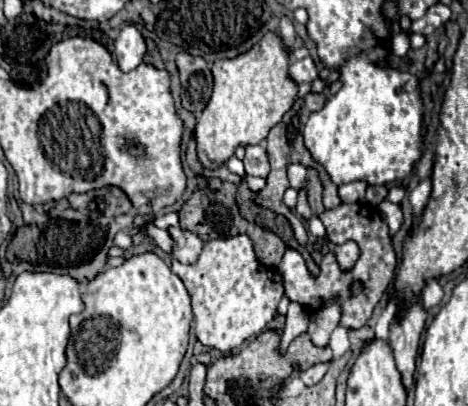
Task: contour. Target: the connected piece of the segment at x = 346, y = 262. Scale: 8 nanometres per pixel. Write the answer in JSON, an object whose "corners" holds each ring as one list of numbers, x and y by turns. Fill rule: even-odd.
{"corners":[[346,241,344,245,332,245,330,249,336,253,336,259,344,269,352,267,354,261,358,259,358,245,354,241]]}

